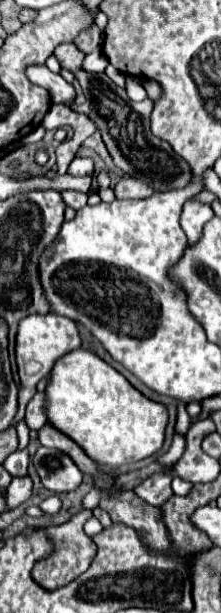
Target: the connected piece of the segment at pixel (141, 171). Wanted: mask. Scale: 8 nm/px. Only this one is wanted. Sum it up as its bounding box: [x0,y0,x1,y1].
[53,42,195,192]

